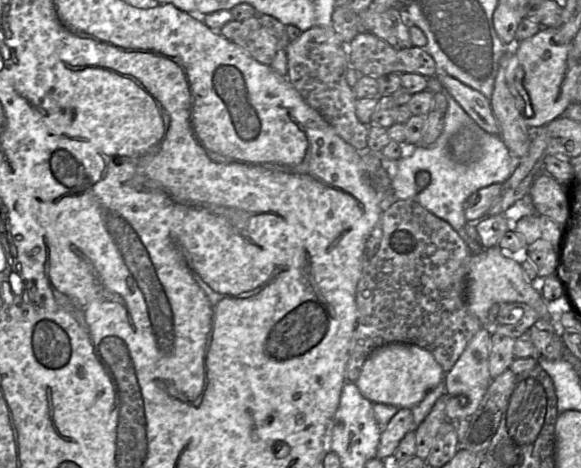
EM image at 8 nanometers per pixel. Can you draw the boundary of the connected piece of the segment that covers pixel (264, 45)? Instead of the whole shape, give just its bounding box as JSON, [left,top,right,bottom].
[219,16,287,76]

